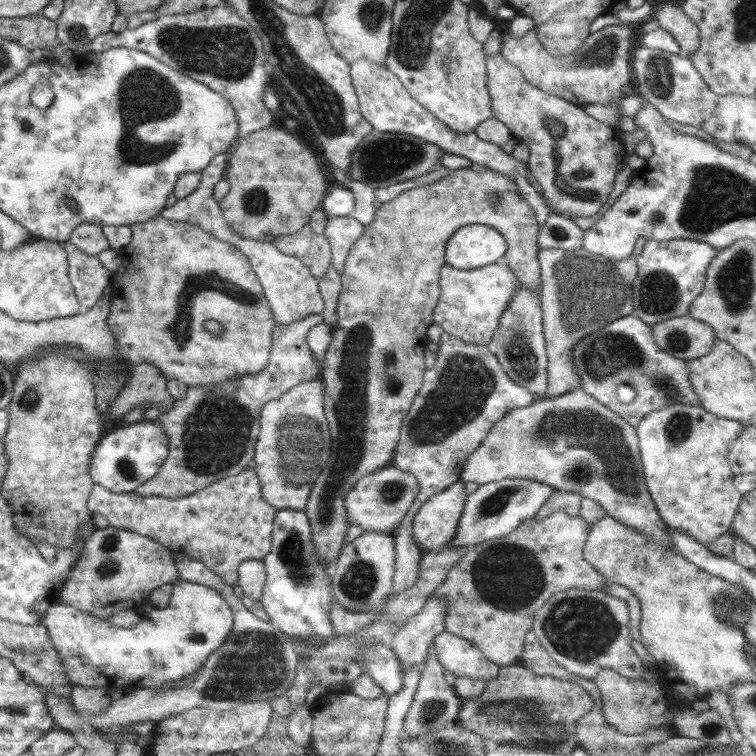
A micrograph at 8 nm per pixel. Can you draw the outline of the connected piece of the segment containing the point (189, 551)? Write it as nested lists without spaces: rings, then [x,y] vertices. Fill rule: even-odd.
[[[251,461],[240,474],[216,480],[216,483],[200,491],[176,499],[109,492],[95,484],[88,499],[88,510],[92,514],[102,514],[108,520],[109,526],[140,533],[172,552],[185,552],[190,558],[203,562],[226,584],[232,586],[238,582],[237,568],[242,561],[262,561],[271,549],[273,524],[278,509],[268,504],[262,498],[261,492],[262,485],[257,477],[255,464]]]

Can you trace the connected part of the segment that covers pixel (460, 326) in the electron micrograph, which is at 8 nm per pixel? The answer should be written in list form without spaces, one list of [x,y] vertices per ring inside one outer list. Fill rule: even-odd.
[[[504,262],[487,264],[474,270],[458,270],[452,265],[441,266],[440,296],[433,312],[433,322],[464,343],[488,345],[499,327],[503,312],[516,291],[516,277]]]

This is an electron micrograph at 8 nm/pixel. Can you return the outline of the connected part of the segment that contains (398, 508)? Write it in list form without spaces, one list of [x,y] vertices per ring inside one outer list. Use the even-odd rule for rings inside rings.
[[[388,464],[372,474],[363,476],[356,482],[356,486],[346,493],[344,506],[347,521],[360,526],[362,530],[394,532],[419,492],[418,480],[413,474],[409,474],[407,470],[400,470],[393,464]]]

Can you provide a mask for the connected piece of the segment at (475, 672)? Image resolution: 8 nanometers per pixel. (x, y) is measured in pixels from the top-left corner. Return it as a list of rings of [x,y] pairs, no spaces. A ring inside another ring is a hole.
[[[444,631],[434,637],[433,646],[439,663],[456,677],[492,680],[500,667],[488,660],[469,640]]]

